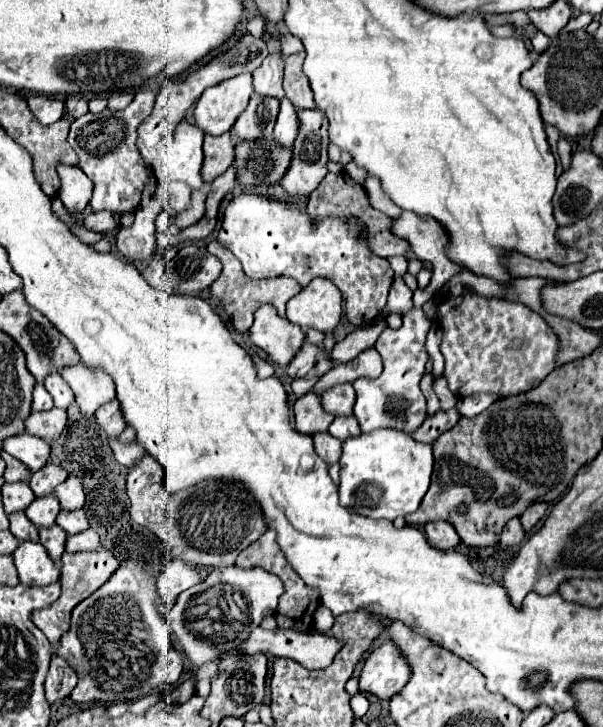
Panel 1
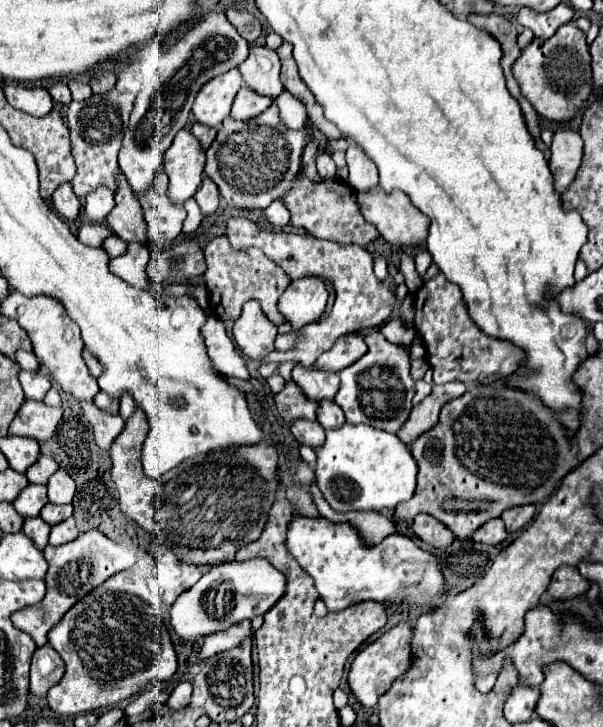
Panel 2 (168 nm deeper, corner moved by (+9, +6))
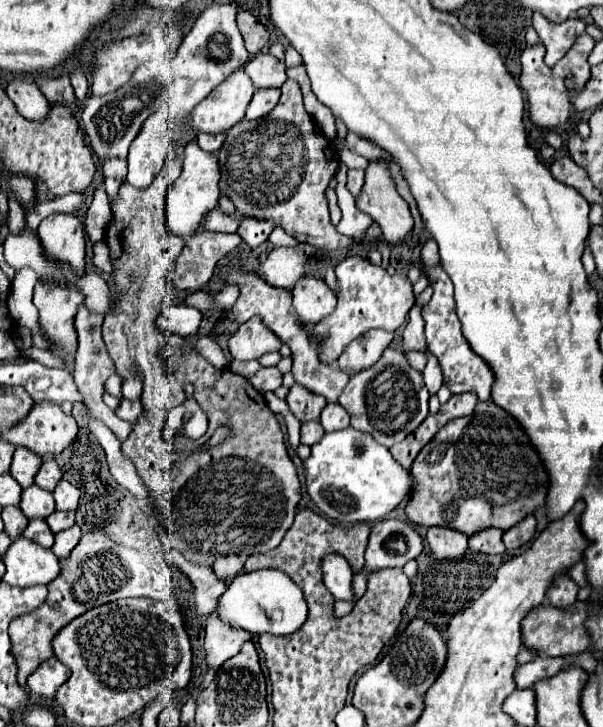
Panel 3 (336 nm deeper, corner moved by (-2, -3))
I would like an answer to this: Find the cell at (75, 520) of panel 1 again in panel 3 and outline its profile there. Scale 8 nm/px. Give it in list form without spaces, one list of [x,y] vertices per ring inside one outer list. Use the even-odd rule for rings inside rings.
[[[53,511],[45,521],[49,523],[53,533],[59,533],[75,525],[75,511]]]

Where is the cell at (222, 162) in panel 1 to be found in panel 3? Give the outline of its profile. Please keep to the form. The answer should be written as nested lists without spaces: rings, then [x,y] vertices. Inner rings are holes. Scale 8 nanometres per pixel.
[[[199,133],[197,135],[197,145],[203,149],[203,151],[219,151],[221,145],[225,141],[225,135],[209,135],[209,133]]]

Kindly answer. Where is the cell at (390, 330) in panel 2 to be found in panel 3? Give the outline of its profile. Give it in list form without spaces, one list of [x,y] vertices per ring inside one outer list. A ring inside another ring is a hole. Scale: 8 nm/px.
[[[405,351],[405,357],[409,361],[409,365],[417,371],[423,371],[427,363],[427,357],[423,351]]]

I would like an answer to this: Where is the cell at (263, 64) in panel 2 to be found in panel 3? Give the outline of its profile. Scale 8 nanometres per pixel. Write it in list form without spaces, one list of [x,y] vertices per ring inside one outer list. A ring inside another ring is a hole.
[[[257,53],[245,65],[245,73],[251,77],[257,89],[279,89],[287,81],[285,63],[271,53]]]

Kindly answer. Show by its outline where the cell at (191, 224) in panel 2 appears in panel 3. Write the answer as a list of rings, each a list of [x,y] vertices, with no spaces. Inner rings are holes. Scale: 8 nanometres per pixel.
[[[211,209],[211,211],[203,217],[201,229],[199,229],[199,231],[223,231],[223,233],[235,233],[237,227],[239,227],[237,215],[235,215],[235,219],[233,219],[233,217],[225,215],[225,213],[219,211],[219,209]]]

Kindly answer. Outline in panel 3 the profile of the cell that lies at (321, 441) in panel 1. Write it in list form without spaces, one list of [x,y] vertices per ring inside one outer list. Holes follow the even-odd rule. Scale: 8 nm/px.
[[[319,421],[301,423],[301,443],[305,443],[305,445],[319,443],[323,439],[323,433],[325,433],[325,429],[321,427]]]

